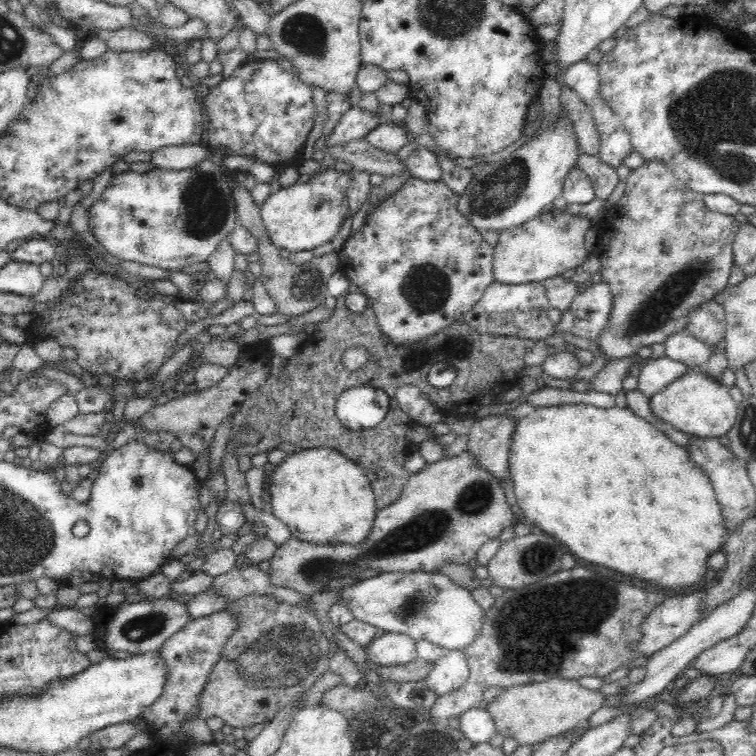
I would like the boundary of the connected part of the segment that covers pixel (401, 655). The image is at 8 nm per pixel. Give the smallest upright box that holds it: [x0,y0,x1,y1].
[366,632,418,666]

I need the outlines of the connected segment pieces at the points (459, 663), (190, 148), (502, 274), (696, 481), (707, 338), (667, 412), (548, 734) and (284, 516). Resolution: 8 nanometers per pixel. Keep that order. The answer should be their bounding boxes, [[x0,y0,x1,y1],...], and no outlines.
[[425,651,470,695],[150,145,211,170],[492,208,591,284],[508,402,728,588],[685,300,727,346],[650,370,737,438],[486,679,605,746],[268,448,377,544]]

